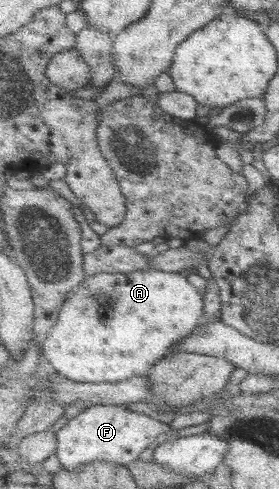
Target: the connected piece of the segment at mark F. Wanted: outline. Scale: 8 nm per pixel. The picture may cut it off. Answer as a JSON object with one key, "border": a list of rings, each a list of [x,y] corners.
{"border":[[[92,405],[58,432],[57,456],[69,471],[81,471],[90,463],[108,461],[128,466],[136,462],[144,450],[156,446],[157,442],[174,431],[171,424],[164,424],[148,414],[140,414],[126,405]]]}

